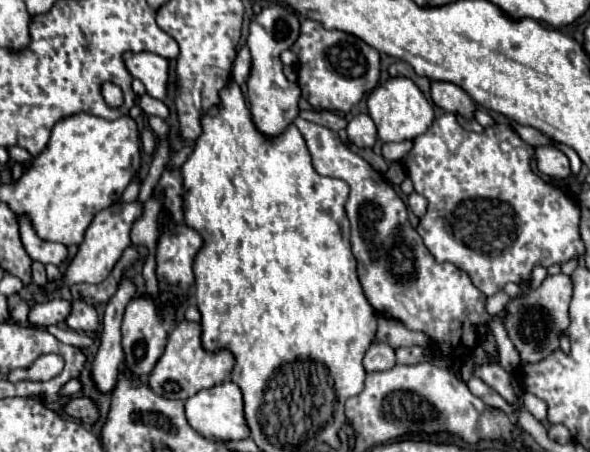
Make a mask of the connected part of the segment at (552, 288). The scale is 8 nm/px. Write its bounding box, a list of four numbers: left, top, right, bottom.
[503,273,573,363]

